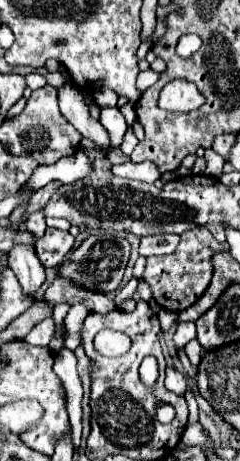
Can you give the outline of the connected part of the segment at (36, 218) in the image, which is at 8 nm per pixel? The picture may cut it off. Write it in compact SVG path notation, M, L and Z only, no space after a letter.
M41 208L41 210L33 212L33 214L29 214L25 226L27 226L27 230L29 230L31 234L35 234L35 236L39 238L39 236L44 234L47 229L45 210Z

